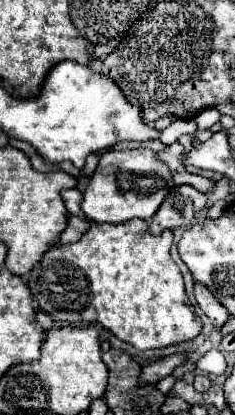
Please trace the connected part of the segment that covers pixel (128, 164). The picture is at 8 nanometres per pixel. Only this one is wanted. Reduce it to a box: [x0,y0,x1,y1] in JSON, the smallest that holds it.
[82,149,172,223]

